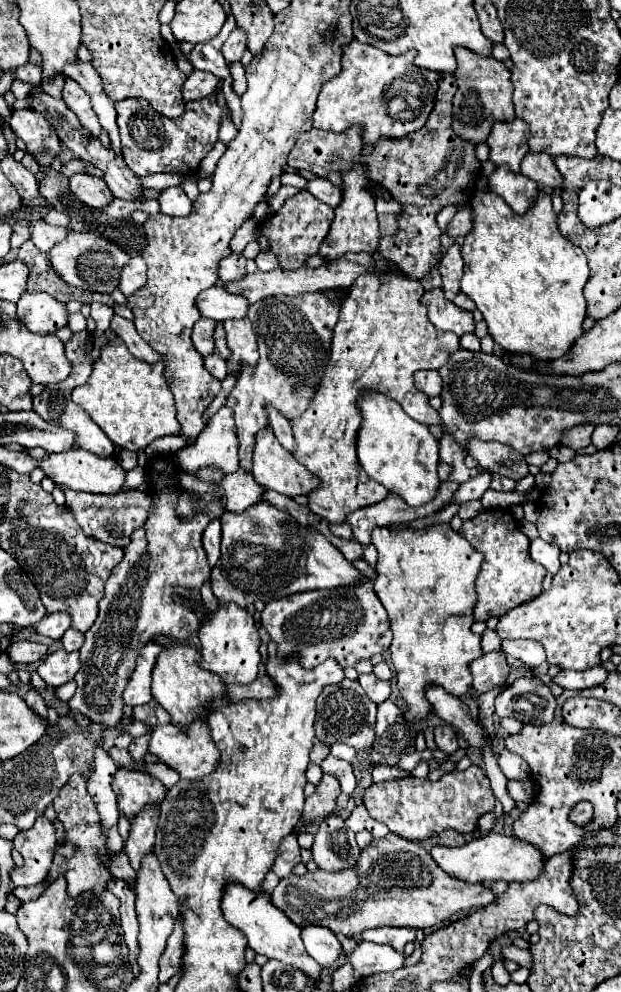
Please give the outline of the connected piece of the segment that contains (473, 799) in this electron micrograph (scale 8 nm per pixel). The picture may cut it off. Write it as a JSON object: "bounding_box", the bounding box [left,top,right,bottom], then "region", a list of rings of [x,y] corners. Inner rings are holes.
{"bounding_box":[363,765,495,841],"region":[[[471,765],[465,771],[451,771],[439,781],[405,777],[399,781],[373,783],[365,791],[363,803],[369,815],[375,821],[385,823],[393,833],[409,841],[421,841],[445,829],[455,829],[463,835],[473,835],[477,831],[479,817],[493,811],[495,795],[491,791],[485,771],[479,765]]]}

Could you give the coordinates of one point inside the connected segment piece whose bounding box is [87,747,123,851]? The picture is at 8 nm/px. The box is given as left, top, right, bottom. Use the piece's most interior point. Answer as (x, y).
(99, 782)

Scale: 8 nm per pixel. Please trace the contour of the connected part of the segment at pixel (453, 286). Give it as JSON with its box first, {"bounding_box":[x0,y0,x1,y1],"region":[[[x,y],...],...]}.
{"bounding_box":[439,243,463,299],"region":[[[453,243],[441,263],[439,263],[439,273],[443,279],[443,293],[447,299],[453,299],[459,293],[459,281],[463,275],[463,259],[461,259],[461,247],[457,243]]]}

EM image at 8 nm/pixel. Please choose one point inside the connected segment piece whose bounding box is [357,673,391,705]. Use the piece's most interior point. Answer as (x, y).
(377, 690)

